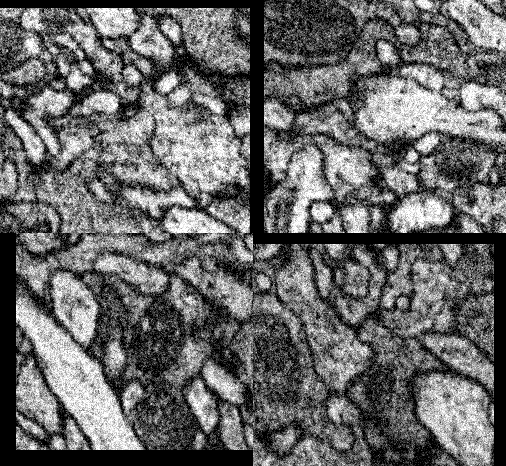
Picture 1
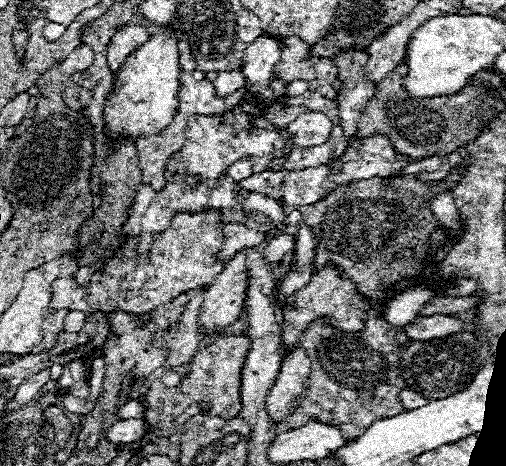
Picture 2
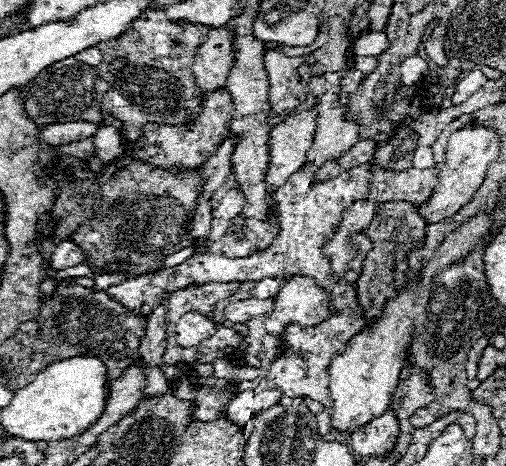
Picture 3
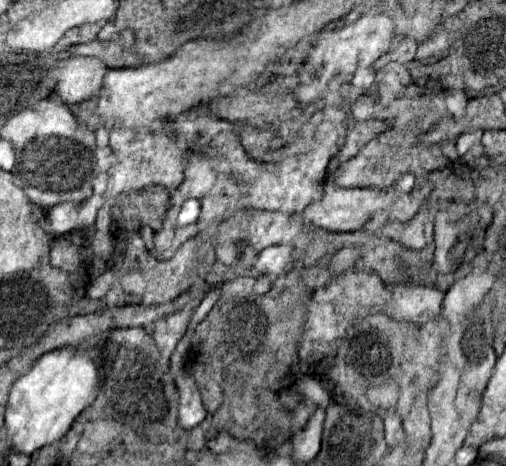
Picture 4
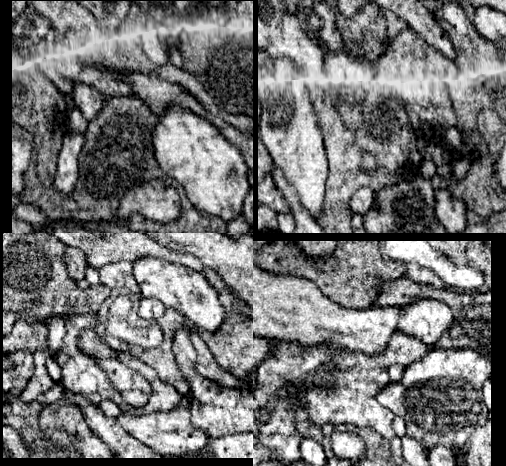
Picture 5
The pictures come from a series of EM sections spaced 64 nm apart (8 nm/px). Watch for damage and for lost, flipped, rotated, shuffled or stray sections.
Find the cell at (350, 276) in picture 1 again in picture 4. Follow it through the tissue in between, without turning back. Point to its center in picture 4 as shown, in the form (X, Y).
(135, 284)

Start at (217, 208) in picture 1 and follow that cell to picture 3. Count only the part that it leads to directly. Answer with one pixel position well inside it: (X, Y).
(266, 230)

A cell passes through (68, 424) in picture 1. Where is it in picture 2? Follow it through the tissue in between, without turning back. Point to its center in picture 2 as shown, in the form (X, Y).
(451, 457)

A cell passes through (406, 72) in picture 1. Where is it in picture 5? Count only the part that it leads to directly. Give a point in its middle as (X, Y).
(427, 320)

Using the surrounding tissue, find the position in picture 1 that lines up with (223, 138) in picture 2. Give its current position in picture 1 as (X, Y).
(352, 189)

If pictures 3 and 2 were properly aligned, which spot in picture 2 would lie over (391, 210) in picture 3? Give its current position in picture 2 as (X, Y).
(110, 265)

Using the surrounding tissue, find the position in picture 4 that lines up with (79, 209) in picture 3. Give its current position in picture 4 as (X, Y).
(239, 409)

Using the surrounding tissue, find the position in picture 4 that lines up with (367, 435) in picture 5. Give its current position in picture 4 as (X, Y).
(131, 195)

